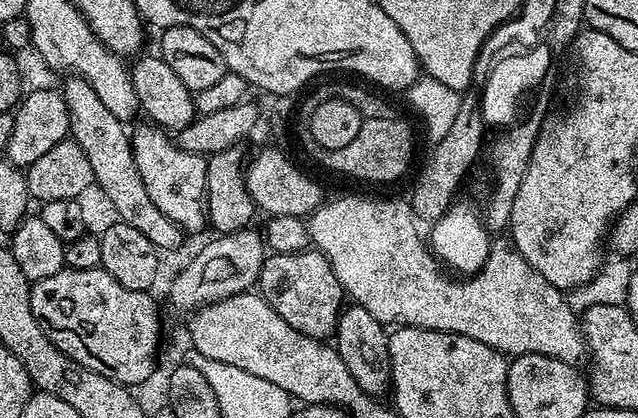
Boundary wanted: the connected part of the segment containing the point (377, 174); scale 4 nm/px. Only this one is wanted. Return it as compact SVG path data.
M396 115L390 119L365 117L362 127L358 127L358 136L346 143L346 147L316 149L314 155L326 168L360 181L396 181L412 161L412 129Z

